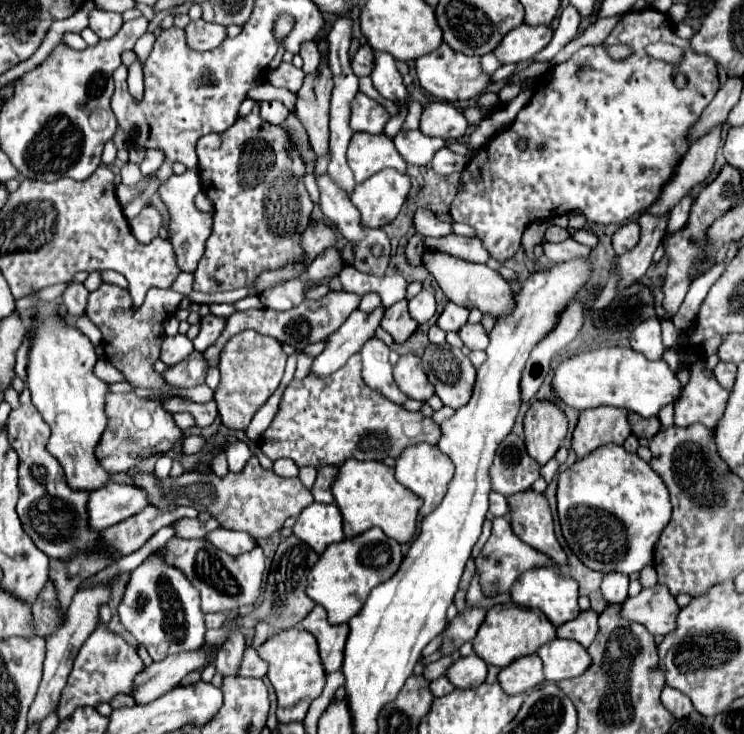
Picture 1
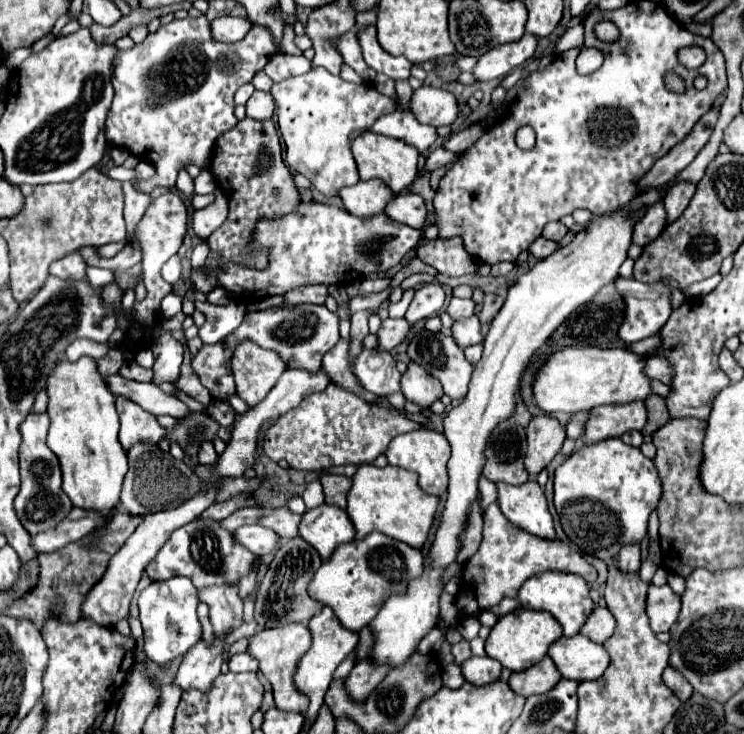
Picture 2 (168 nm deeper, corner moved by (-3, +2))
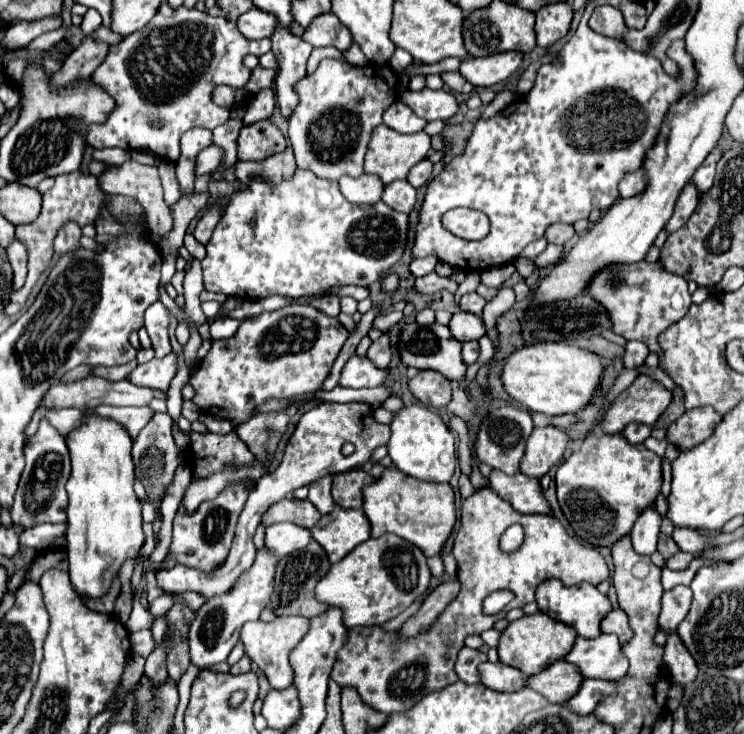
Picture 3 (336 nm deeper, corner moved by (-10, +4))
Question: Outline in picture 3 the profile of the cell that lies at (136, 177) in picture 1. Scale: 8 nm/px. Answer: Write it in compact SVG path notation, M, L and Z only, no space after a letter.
M130 159L120 167L108 167L100 177L100 185L108 193L136 197L148 215L150 231L166 235L172 229L172 215L162 199L162 185L156 167Z

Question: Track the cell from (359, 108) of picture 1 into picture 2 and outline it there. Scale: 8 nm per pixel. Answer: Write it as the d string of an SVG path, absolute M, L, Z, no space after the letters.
M321 67L275 83L271 95L277 105L281 137L287 143L285 161L289 169L305 175L325 197L333 197L337 195L337 189L359 181L355 159L343 159L345 155L351 155L349 135L353 131L369 129L381 115L395 111L395 101L379 93L373 83L347 83Z

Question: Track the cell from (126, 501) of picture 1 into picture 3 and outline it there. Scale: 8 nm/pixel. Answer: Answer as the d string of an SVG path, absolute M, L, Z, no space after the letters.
M60 523L60 525L38 525L38 527L30 527L30 529L24 529L20 533L20 543L26 545L26 547L32 547L36 549L38 553L52 547L56 539L60 537L66 537L66 525Z

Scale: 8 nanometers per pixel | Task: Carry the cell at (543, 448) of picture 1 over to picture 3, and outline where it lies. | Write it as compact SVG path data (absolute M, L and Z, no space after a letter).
M554 425L534 427L526 445L526 453L520 461L520 471L528 477L540 479L562 459L568 441L570 439L564 435L564 429Z

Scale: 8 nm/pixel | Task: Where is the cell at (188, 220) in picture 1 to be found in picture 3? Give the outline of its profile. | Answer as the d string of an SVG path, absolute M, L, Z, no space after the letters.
M214 145L206 147L204 151L200 151L198 157L196 157L196 167L194 167L196 175L200 177L202 173L216 171L220 167L220 157L222 157L222 151L218 147L214 147Z

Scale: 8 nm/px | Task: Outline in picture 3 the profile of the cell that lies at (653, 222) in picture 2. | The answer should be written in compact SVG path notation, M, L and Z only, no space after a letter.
M688 183L688 185L684 187L684 191L680 191L678 201L676 201L676 207L674 207L674 213L672 213L672 219L666 223L664 231L666 231L666 233L678 231L678 229L688 221L688 217L692 215L692 211L696 209L698 199L700 199L700 195L698 195L696 187Z

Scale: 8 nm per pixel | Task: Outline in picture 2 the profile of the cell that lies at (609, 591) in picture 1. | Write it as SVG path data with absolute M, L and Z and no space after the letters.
M623 545L621 547L621 553L619 553L619 569L625 571L625 573L635 573L639 571L639 565L641 565L641 545Z

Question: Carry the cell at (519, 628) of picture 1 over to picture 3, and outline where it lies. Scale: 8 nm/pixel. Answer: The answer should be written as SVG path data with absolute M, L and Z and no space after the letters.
M538 611L534 615L524 615L524 617L512 621L502 631L496 649L498 649L500 663L516 667L524 675L536 675L542 669L546 669L550 663L554 663L558 659L564 659L564 655L572 649L576 637L578 637L578 633L572 627L568 627L568 625L556 621L556 619L550 619L548 615Z

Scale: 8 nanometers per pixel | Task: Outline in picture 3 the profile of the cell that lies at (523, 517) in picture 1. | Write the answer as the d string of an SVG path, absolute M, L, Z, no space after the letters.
M492 471L490 475L490 487L508 501L516 511L520 513L550 513L550 503L546 501L540 481L526 477L522 473L518 475L504 475L502 471Z

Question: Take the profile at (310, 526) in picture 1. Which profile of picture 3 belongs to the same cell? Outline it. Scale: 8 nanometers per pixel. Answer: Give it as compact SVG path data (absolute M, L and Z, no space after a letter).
M340 509L322 515L320 523L310 529L312 537L324 547L330 563L338 563L358 543L370 537L370 523L360 509Z

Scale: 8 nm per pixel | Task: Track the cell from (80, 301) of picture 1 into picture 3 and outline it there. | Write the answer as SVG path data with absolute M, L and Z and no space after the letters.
M68 223L66 227L62 227L62 231L58 233L56 241L54 241L54 251L58 255L66 255L66 253L76 253L80 249L80 237L82 231L80 227L76 227L76 223Z

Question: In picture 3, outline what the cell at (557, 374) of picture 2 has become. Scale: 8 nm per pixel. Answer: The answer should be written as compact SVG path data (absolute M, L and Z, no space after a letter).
M536 343L512 353L504 365L504 389L530 411L546 413L550 417L576 413L580 407L592 403L592 395L600 391L606 363L598 353L580 349L569 343Z

